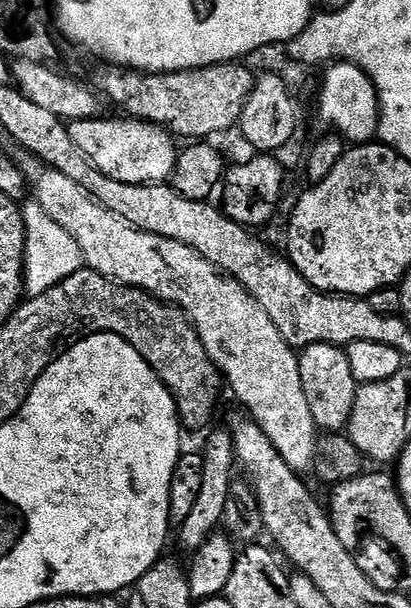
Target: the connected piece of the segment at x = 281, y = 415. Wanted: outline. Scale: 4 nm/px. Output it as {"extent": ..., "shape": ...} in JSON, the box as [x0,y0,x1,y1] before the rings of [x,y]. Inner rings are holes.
{"extent":[17,153,317,476],"shape":[[[20,153],[17,161],[19,169],[29,181],[34,201],[38,202],[41,208],[45,208],[45,212],[53,216],[53,220],[57,220],[57,224],[61,224],[61,228],[65,228],[65,232],[73,236],[73,240],[77,240],[83,253],[83,261],[90,269],[120,282],[122,286],[132,286],[161,299],[162,302],[178,306],[190,318],[205,352],[214,360],[215,367],[219,369],[229,390],[231,386],[236,400],[248,410],[244,411],[251,421],[259,425],[265,436],[269,436],[273,448],[277,448],[281,460],[285,460],[291,470],[300,476],[306,475],[306,470],[310,471],[317,461],[317,427],[313,412],[309,412],[309,400],[305,400],[305,392],[301,388],[301,368],[296,347],[290,346],[285,336],[277,332],[277,324],[269,320],[265,308],[261,308],[261,304],[257,304],[257,300],[249,296],[249,292],[239,281],[228,278],[223,271],[209,264],[205,256],[193,252],[193,248],[177,240],[133,228],[133,224],[121,220],[121,216],[109,212],[99,202],[95,202],[93,196],[89,196],[89,192],[81,188],[81,184],[73,184],[69,176],[61,176],[61,172],[49,168],[41,159],[31,154]]]}

